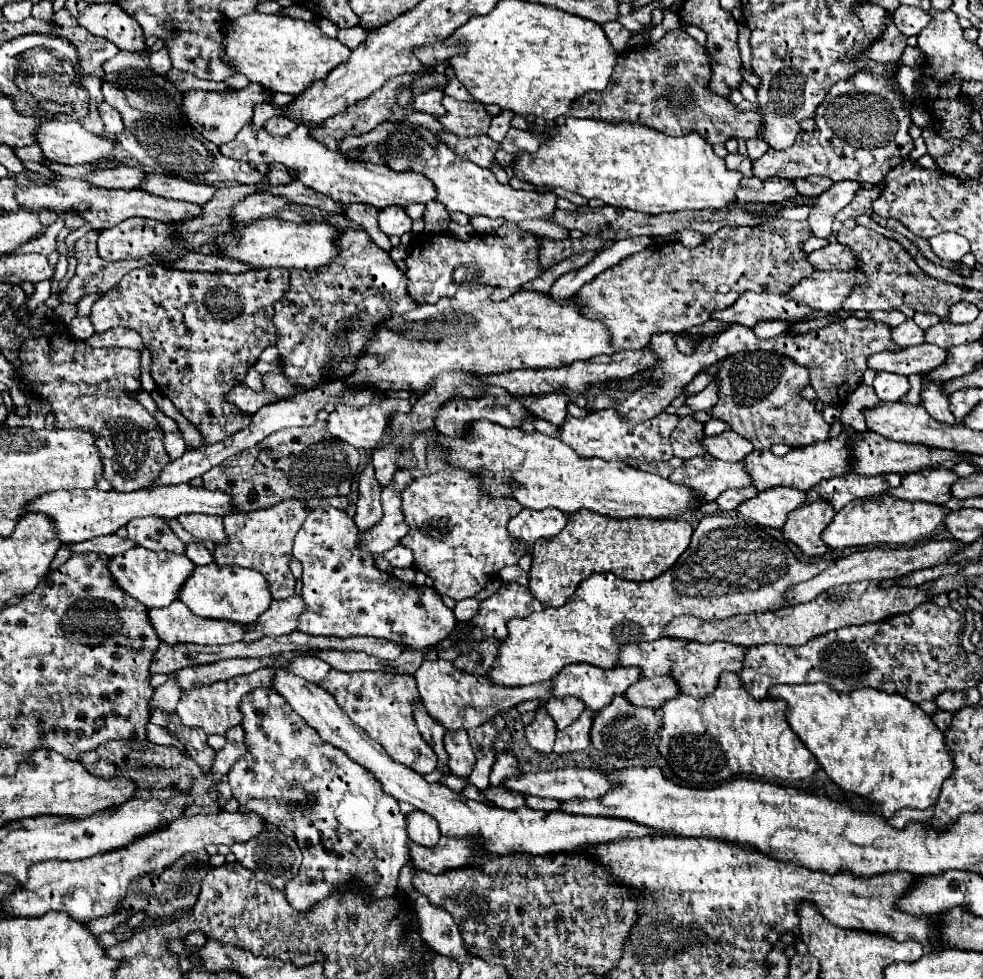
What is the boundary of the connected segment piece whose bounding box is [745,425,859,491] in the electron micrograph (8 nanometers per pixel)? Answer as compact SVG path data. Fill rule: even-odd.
M845 425L837 437L821 441L821 443L813 443L809 447L791 449L785 457L775 457L769 449L755 449L753 453L749 453L745 457L745 465L749 467L749 473L753 475L753 485L759 491L765 491L765 489L771 489L771 487L777 487L777 485L809 491L821 479L841 477L841 475L851 473L851 469L855 465L855 457L851 455L849 443L855 443L857 435L859 435L859 431Z

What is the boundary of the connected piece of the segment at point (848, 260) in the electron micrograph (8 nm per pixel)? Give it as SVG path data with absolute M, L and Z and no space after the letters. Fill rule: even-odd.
M831 243L825 249L809 253L809 259L813 261L815 269L821 271L849 271L859 265L859 259L851 251L847 251L847 245Z

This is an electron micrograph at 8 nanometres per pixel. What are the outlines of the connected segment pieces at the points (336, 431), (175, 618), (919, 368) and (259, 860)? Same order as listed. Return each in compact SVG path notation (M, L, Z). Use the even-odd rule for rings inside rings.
M385 399L379 405L365 405L361 409L339 403L335 413L329 415L327 431L357 449L377 449L391 427L391 415L395 411L409 413L409 409L411 403L407 399Z
M177 601L169 607L163 609L149 609L149 619L159 635L161 641L165 643L199 643L199 645L227 645L227 643L237 643L247 635L247 625L235 623L235 621L225 621L225 619L207 619L193 615L191 609Z
M923 343L921 347L905 347L899 353L883 351L869 359L869 367L875 371L893 371L901 375L929 373L947 361L947 351Z
M267 831L263 837L235 843L231 851L243 867L257 875L257 879L277 889L283 889L301 867L299 845L289 835L277 831Z

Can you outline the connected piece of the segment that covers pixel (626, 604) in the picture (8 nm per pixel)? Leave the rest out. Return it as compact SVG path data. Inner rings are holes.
M719 513L719 515L705 515L705 517L699 521L697 531L693 533L691 543L689 543L689 547L685 549L685 553L683 553L683 555L677 559L677 563L675 563L673 567L669 567L663 575L659 575L659 577L655 577L655 579L651 579L651 581L635 583L635 581L617 579L617 577L613 577L611 573L593 573L589 579L585 579L585 581L579 583L577 591L571 595L569 603L565 603L563 607L557 607L557 609L543 609L541 613L531 613L531 615L525 617L525 619L511 619L511 621L509 621L509 635L507 635L507 639L505 639L503 645L501 645L501 655L497 657L497 663L493 665L493 671L489 671L489 679L491 679L493 683L497 683L497 685L533 685L533 683L537 683L537 681L553 679L563 667L567 667L567 665L571 665L571 663L579 663L579 661L591 663L591 665L601 667L601 669L613 669L613 667L619 665L617 659L619 659L619 651L621 651L623 645L633 643L633 641L635 641L635 643L641 643L641 641L655 641L655 639L661 639L661 637L663 637L663 629L665 629L675 617L681 617L681 615L695 615L695 617L699 617L699 619L725 619L725 617L737 615L737 613L765 613L765 611L777 611L777 609L785 607L785 603L787 603L785 593L787 593L787 589L789 589L791 585L797 585L797 583L801 583L801 581L807 581L807 579L811 579L813 575L825 571L833 561L835 561L835 557L823 555L823 557L821 557L819 561L815 561L815 563L803 563L803 561L799 561L799 559L793 555L793 551L791 551L785 543L777 541L777 539L771 537L763 527L759 527L757 523L751 523L749 519L745 519L745 517L741 517L741 515L723 515L723 513Z

